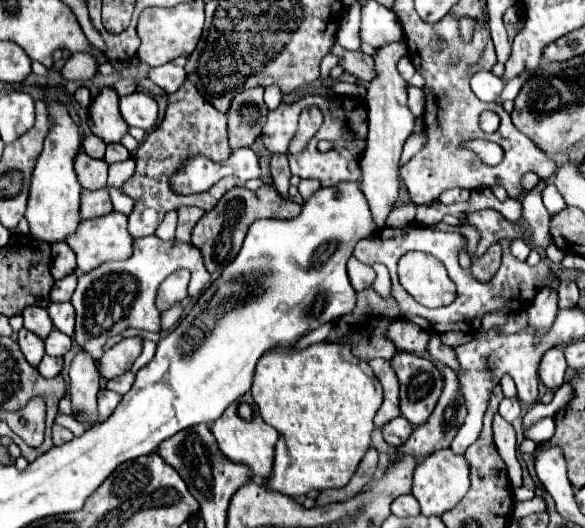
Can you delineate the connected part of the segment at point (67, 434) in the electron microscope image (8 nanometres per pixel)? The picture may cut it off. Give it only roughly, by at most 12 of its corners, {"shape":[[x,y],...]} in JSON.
{"shape":[[53,425],[53,445],[73,439],[73,433],[61,425]]}

